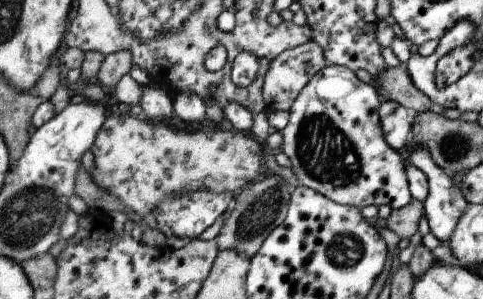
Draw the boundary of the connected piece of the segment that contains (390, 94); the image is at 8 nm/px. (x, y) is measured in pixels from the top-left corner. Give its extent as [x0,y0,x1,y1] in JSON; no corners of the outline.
[375,63,432,113]

